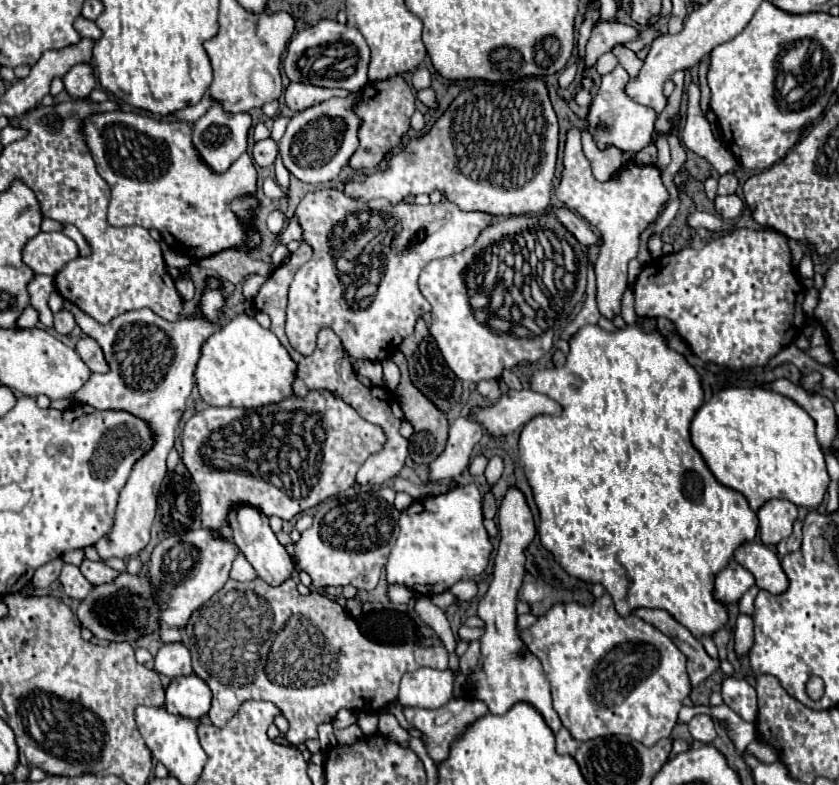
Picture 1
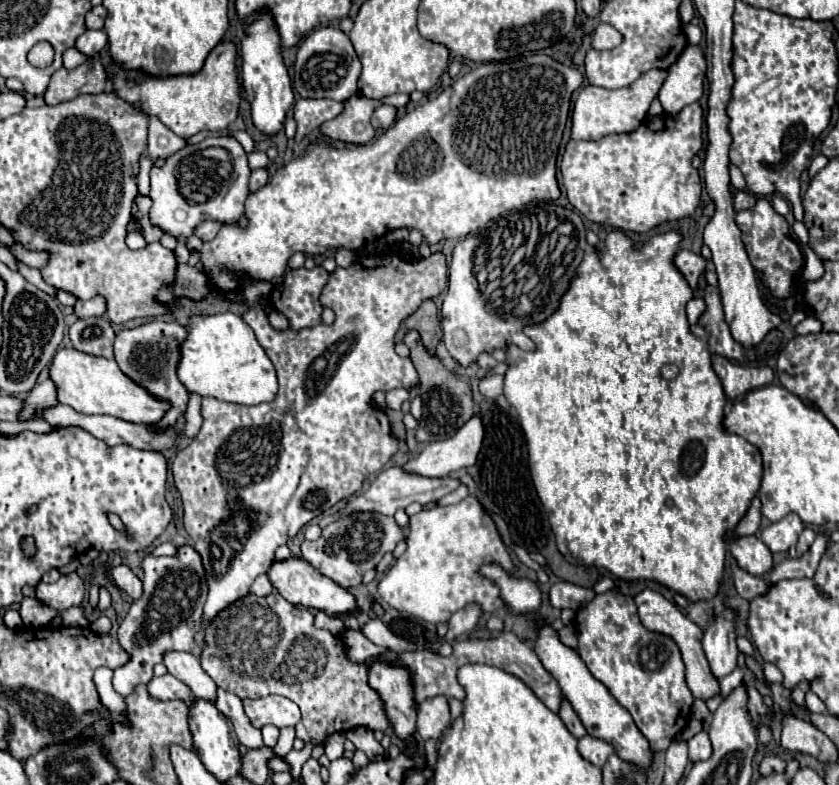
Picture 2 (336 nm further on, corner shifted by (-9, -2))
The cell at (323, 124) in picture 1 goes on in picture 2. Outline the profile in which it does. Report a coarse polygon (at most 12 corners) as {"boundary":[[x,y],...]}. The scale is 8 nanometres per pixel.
{"boundary":[[408,93],[344,101],[344,113],[320,129],[330,139],[364,145],[374,139],[370,115],[378,105],[404,107]]}

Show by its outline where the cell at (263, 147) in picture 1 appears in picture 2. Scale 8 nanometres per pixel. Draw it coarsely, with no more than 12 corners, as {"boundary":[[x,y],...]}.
{"boundary":[[266,169],[252,171],[250,175],[250,193],[256,193],[266,185]]}

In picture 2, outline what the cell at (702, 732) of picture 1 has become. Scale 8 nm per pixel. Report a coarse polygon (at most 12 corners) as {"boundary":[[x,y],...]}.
{"boundary":[[706,731],[688,741],[692,763],[710,759],[712,745]]}

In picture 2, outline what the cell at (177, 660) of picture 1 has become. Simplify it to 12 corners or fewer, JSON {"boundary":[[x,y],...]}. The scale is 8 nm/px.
{"boundary":[[170,673],[154,677],[148,693],[158,701],[190,701],[190,689]]}

